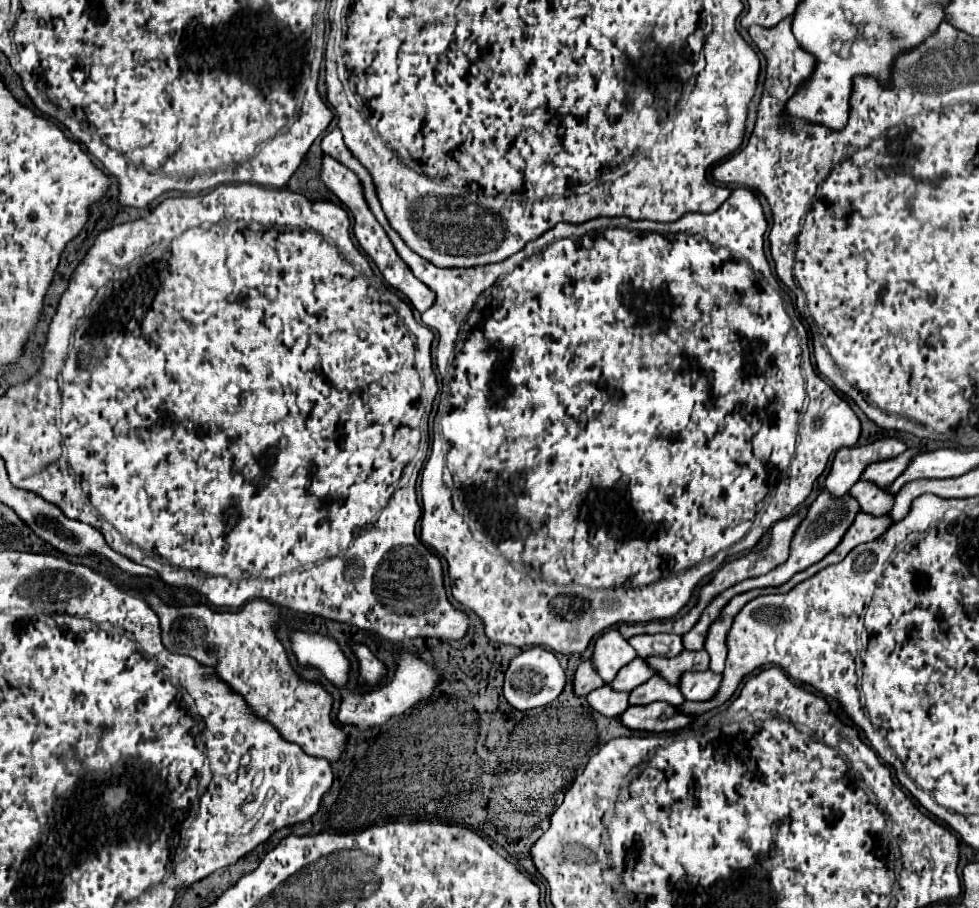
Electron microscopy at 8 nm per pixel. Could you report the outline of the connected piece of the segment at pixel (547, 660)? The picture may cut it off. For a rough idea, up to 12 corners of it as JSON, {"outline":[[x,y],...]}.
{"outline":[[533,646],[505,672],[517,710],[553,702],[567,676],[555,654]]}

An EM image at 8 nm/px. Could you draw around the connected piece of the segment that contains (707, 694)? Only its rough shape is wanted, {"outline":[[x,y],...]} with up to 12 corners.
{"outline":[[685,672],[685,700],[705,702],[717,694],[721,676]]}

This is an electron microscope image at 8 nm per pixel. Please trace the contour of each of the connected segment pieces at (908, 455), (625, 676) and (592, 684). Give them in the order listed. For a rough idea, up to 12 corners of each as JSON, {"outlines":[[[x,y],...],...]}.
{"outlines":[[[905,450],[893,460],[871,464],[863,480],[881,488],[893,484],[921,450]],[[635,658],[623,666],[609,684],[619,692],[631,692],[657,672]],[[591,660],[575,672],[575,694],[605,686]]]}

